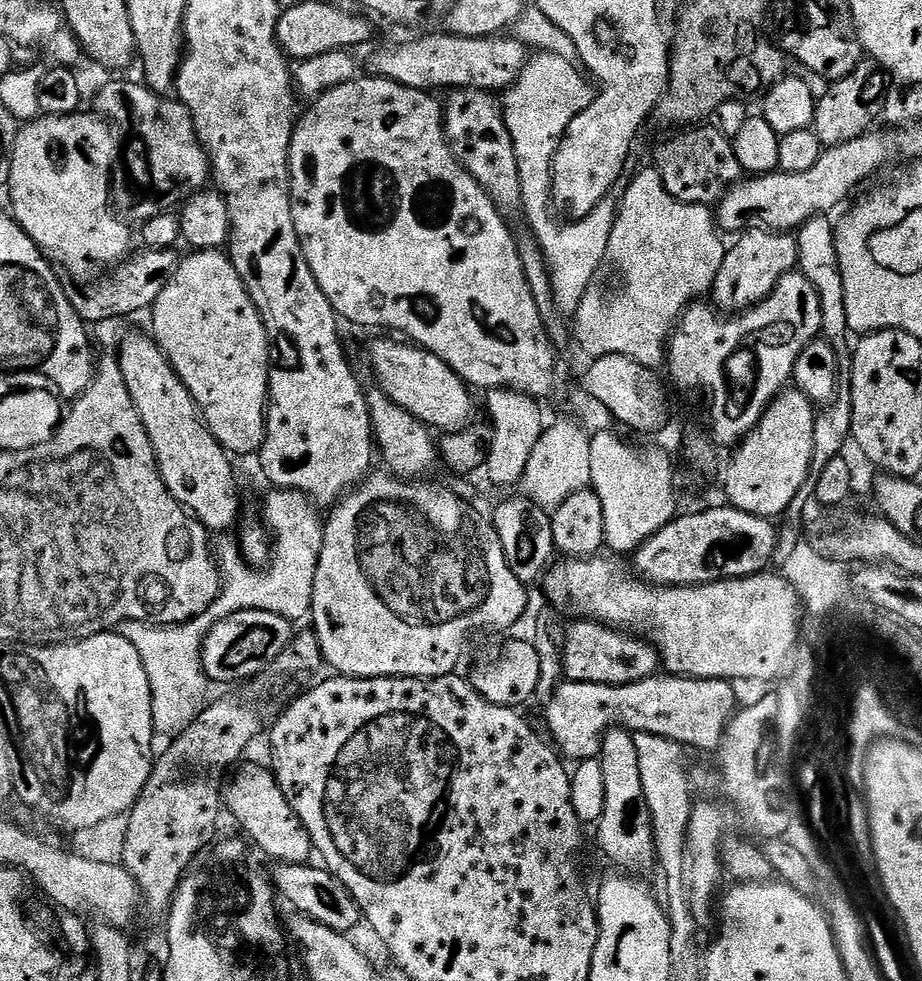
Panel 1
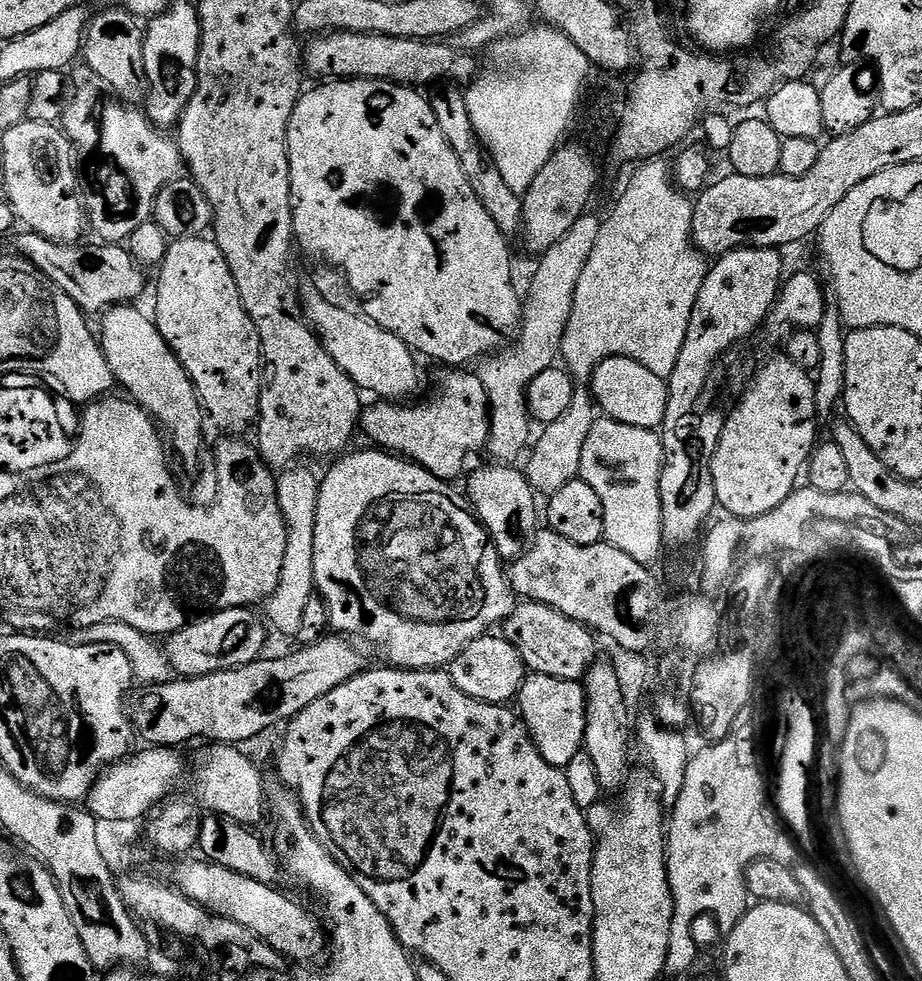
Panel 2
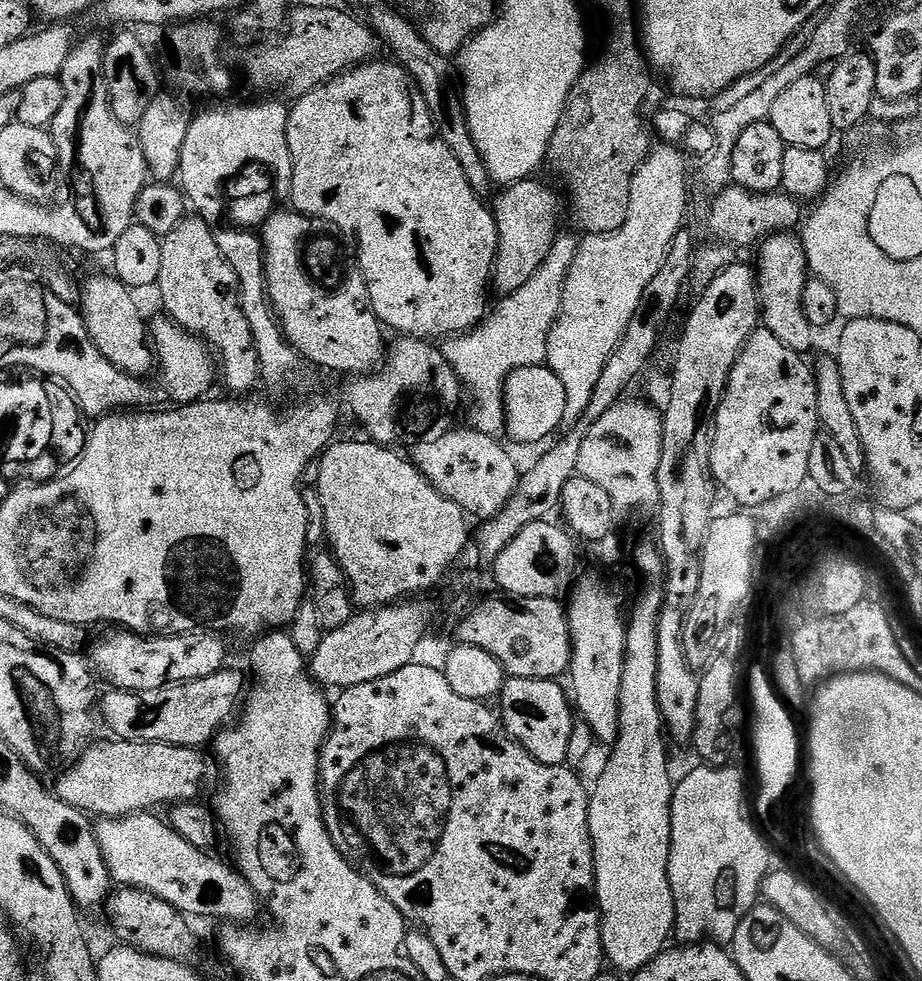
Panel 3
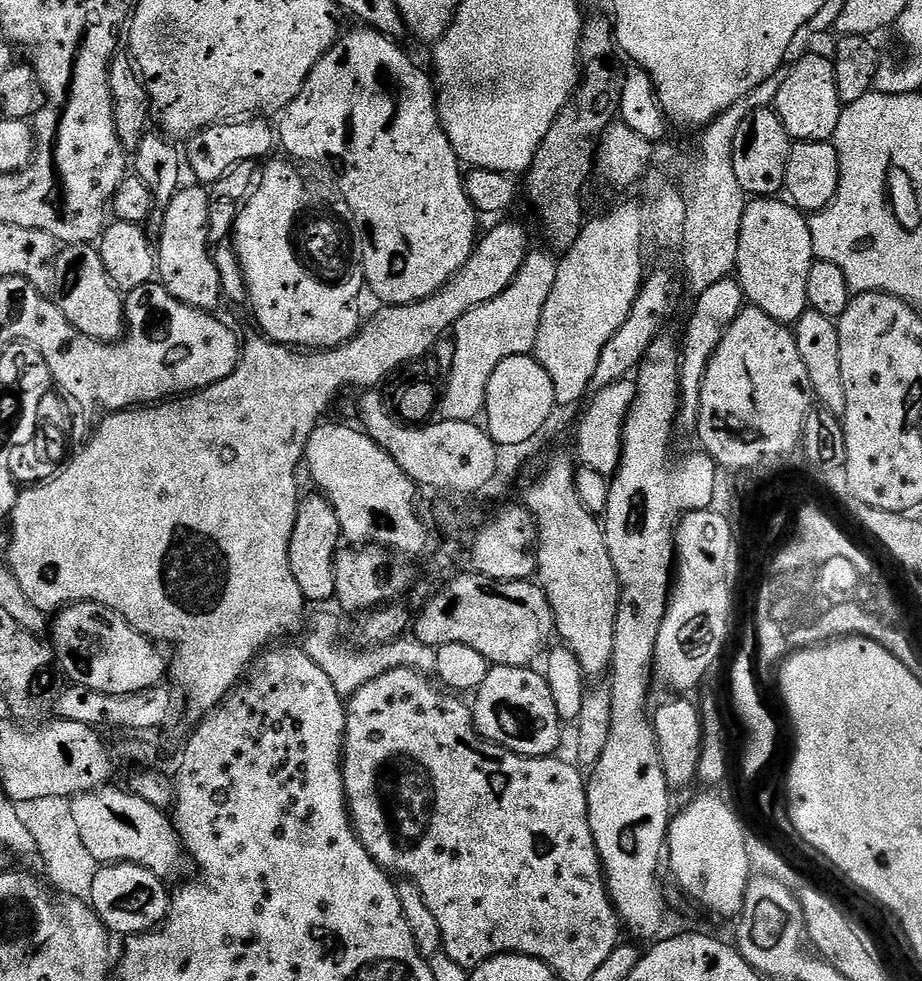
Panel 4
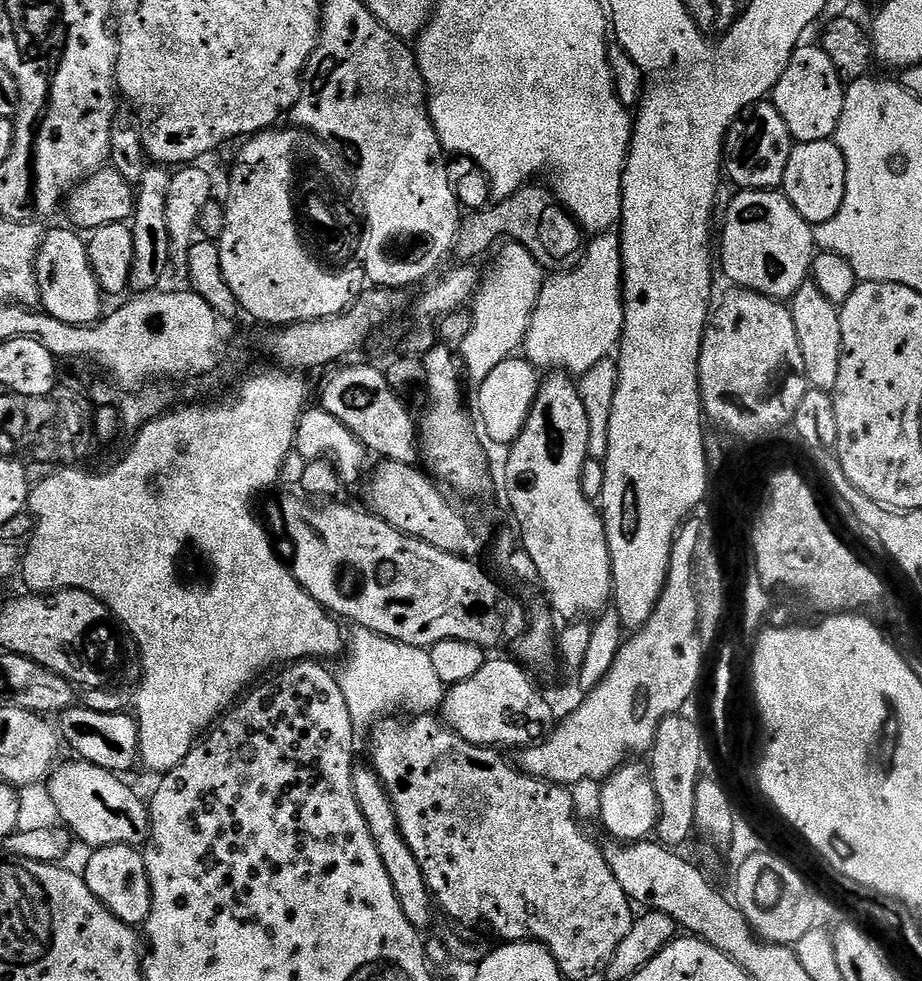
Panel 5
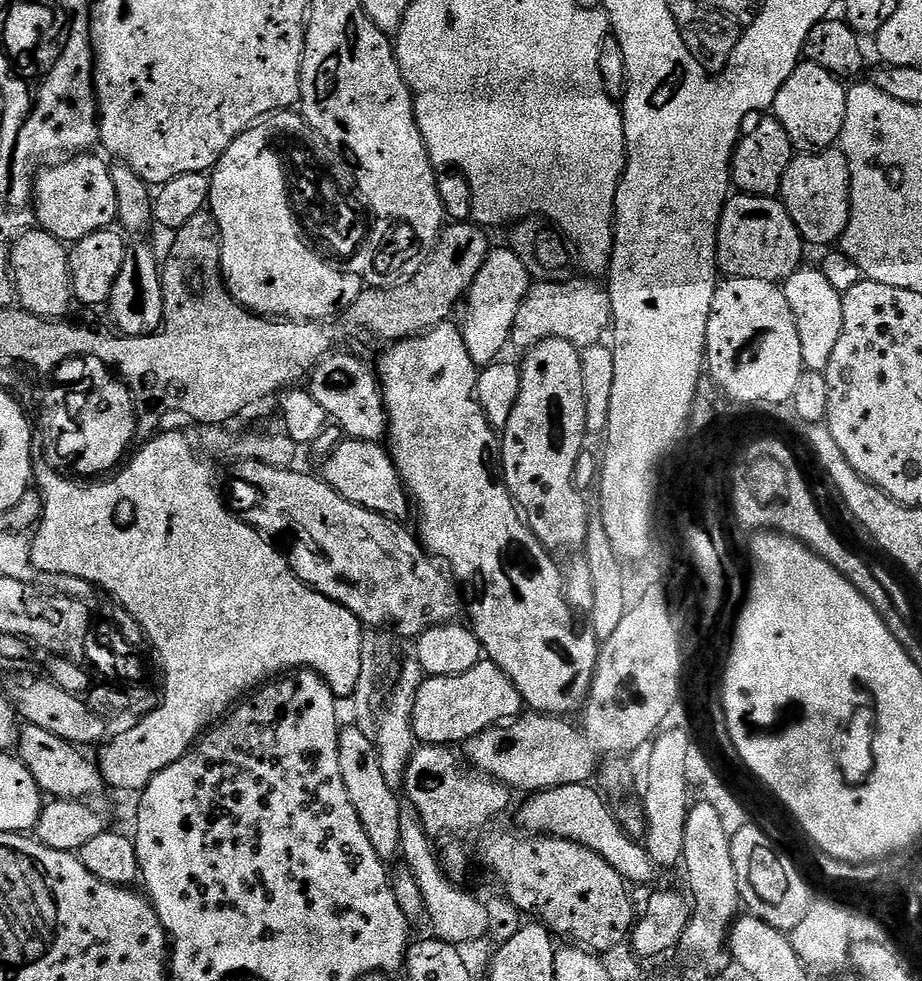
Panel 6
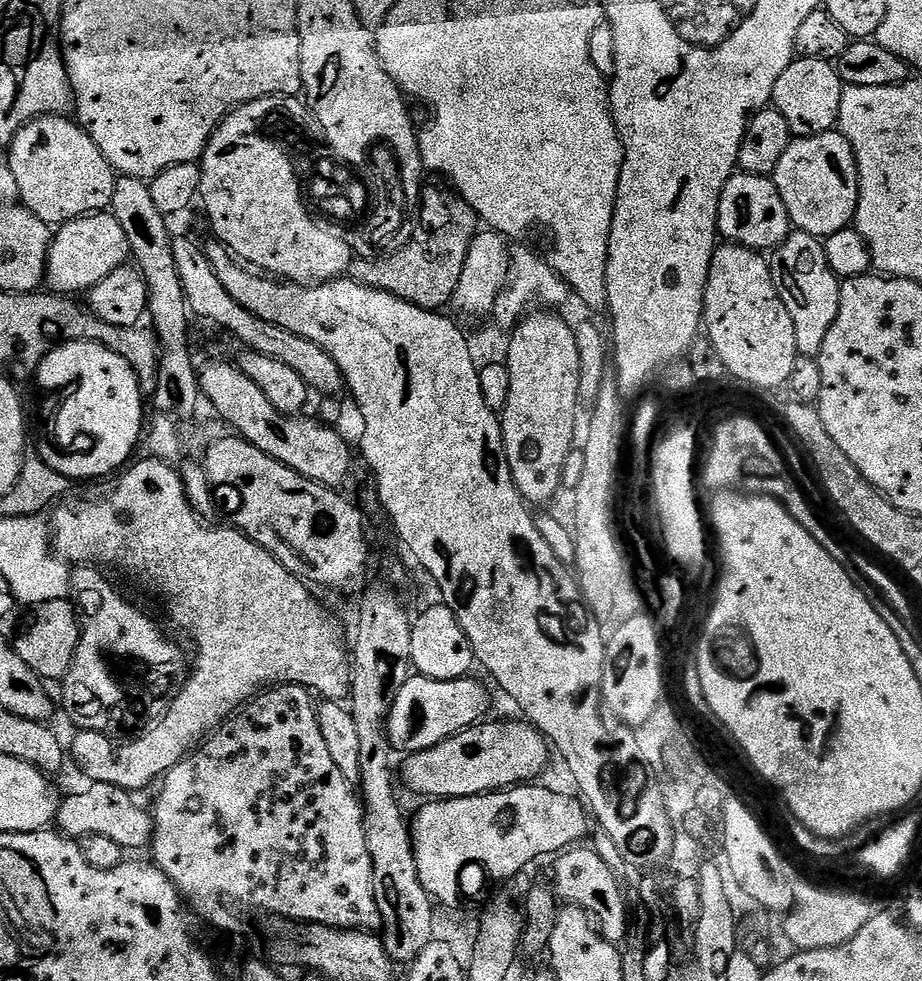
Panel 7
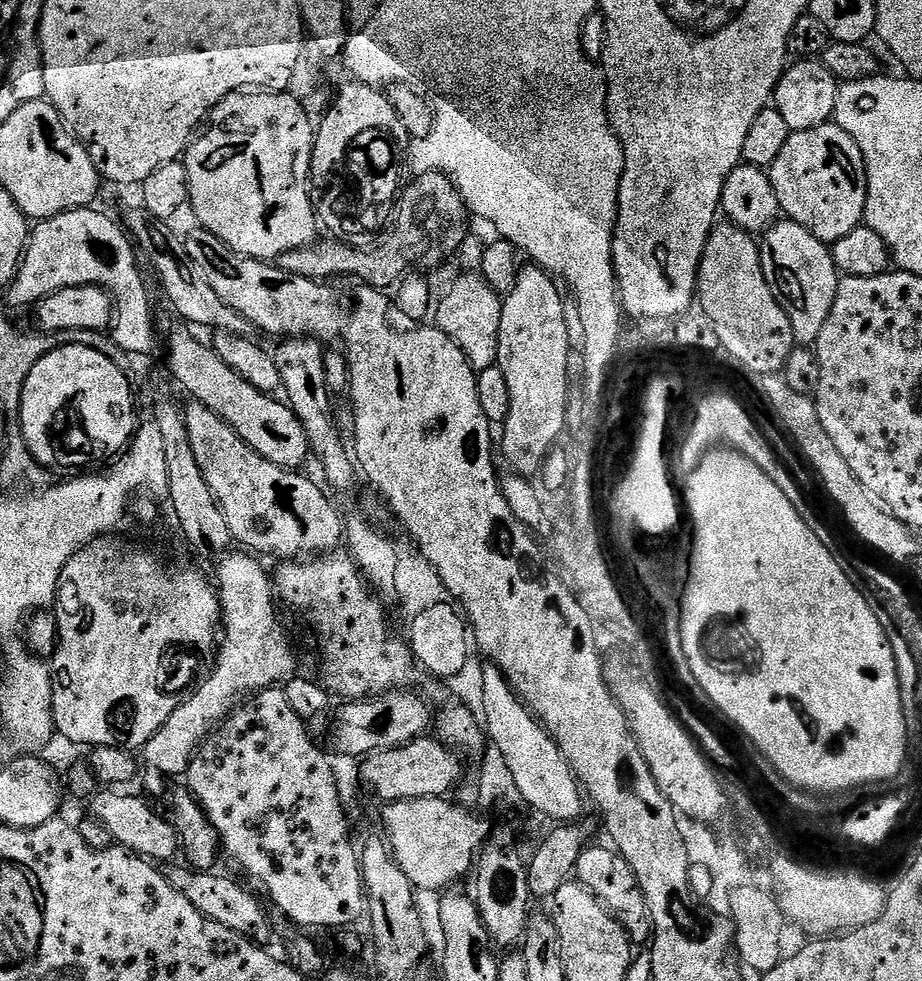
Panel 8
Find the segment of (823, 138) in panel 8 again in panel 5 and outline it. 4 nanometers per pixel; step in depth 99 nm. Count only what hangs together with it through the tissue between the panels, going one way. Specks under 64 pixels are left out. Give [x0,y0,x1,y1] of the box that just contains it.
[782,139,846,226]

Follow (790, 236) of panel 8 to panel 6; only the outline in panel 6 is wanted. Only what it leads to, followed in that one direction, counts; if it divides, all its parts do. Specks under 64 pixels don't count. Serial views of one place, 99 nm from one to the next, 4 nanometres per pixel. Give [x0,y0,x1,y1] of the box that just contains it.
[782,267,842,372]

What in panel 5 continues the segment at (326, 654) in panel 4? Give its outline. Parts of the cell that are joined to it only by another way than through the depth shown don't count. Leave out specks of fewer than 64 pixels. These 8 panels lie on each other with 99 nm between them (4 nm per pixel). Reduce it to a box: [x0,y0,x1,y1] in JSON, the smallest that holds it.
[336,627,448,735]

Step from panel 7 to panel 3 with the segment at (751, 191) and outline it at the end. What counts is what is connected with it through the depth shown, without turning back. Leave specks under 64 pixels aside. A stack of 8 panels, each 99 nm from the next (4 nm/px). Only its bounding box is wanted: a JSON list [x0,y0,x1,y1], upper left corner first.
[758,231,814,354]

